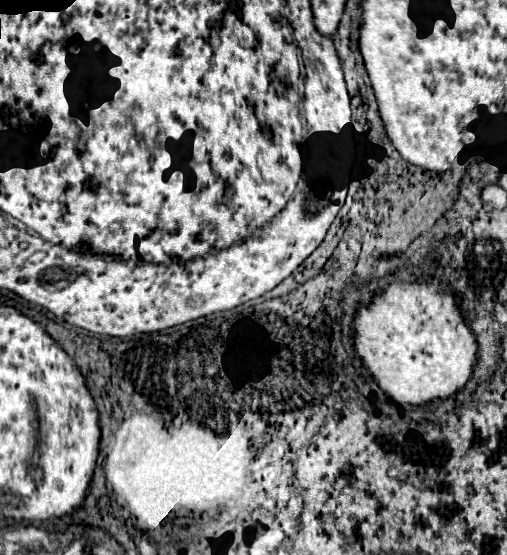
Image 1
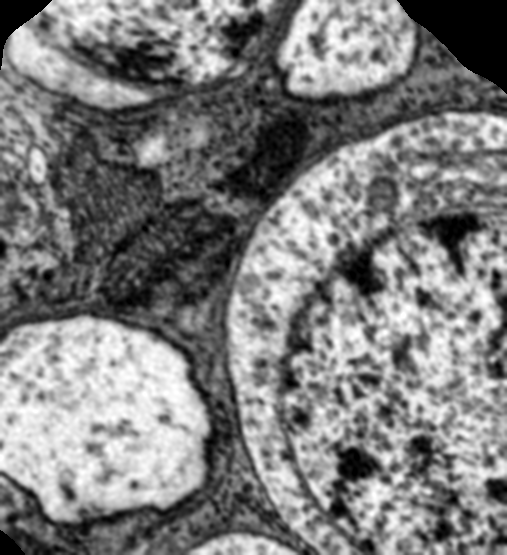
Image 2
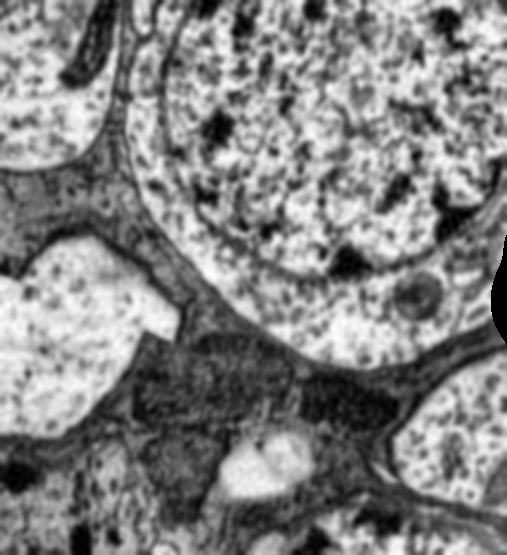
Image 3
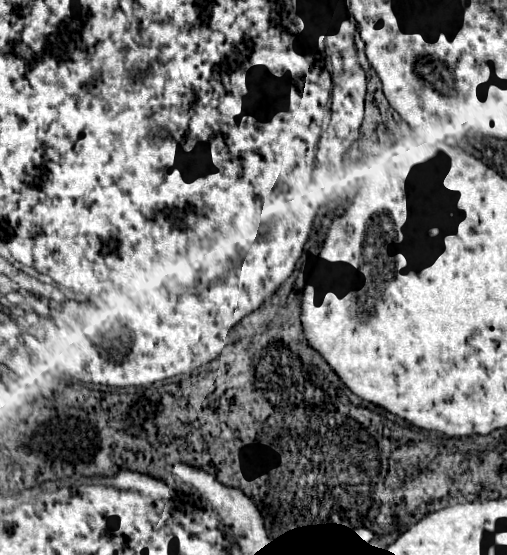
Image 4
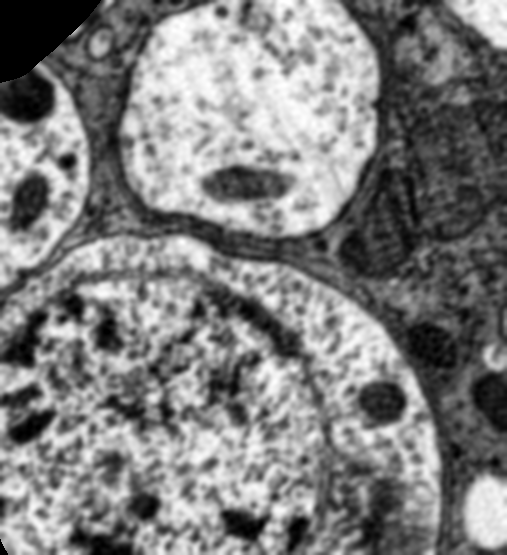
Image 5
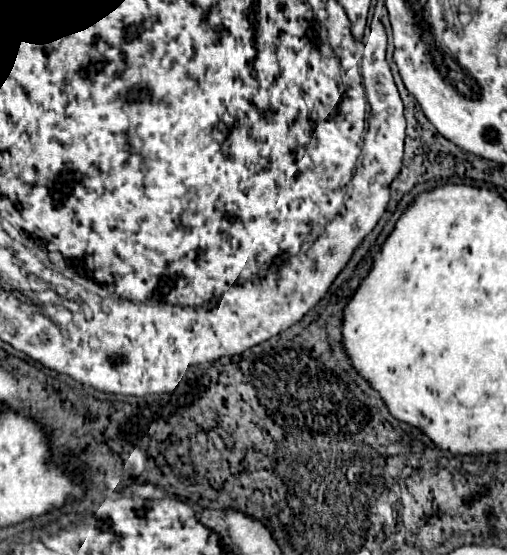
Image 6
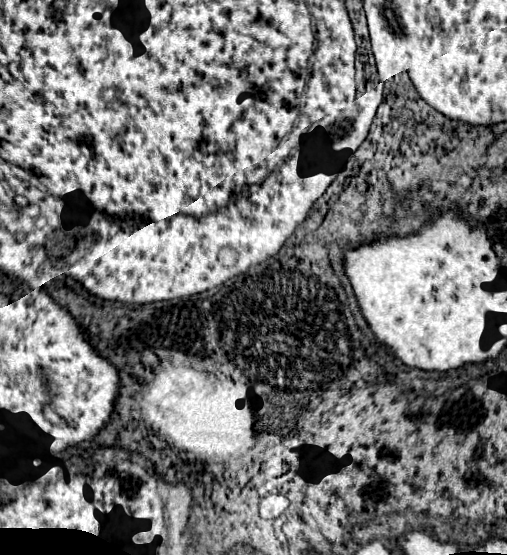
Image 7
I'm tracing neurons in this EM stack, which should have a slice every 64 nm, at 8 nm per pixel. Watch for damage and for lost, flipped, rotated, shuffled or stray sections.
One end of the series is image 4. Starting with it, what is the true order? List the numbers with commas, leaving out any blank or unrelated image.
4, 5, 6, 2, 3, 7, 1

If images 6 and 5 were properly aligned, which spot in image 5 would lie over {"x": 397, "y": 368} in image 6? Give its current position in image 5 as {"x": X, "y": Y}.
{"x": 325, "y": 156}

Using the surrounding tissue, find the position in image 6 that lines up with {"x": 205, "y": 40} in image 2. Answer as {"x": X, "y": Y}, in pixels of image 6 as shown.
{"x": 152, "y": 549}

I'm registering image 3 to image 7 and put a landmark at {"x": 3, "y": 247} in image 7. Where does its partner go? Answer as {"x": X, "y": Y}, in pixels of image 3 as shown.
{"x": 481, "y": 301}

